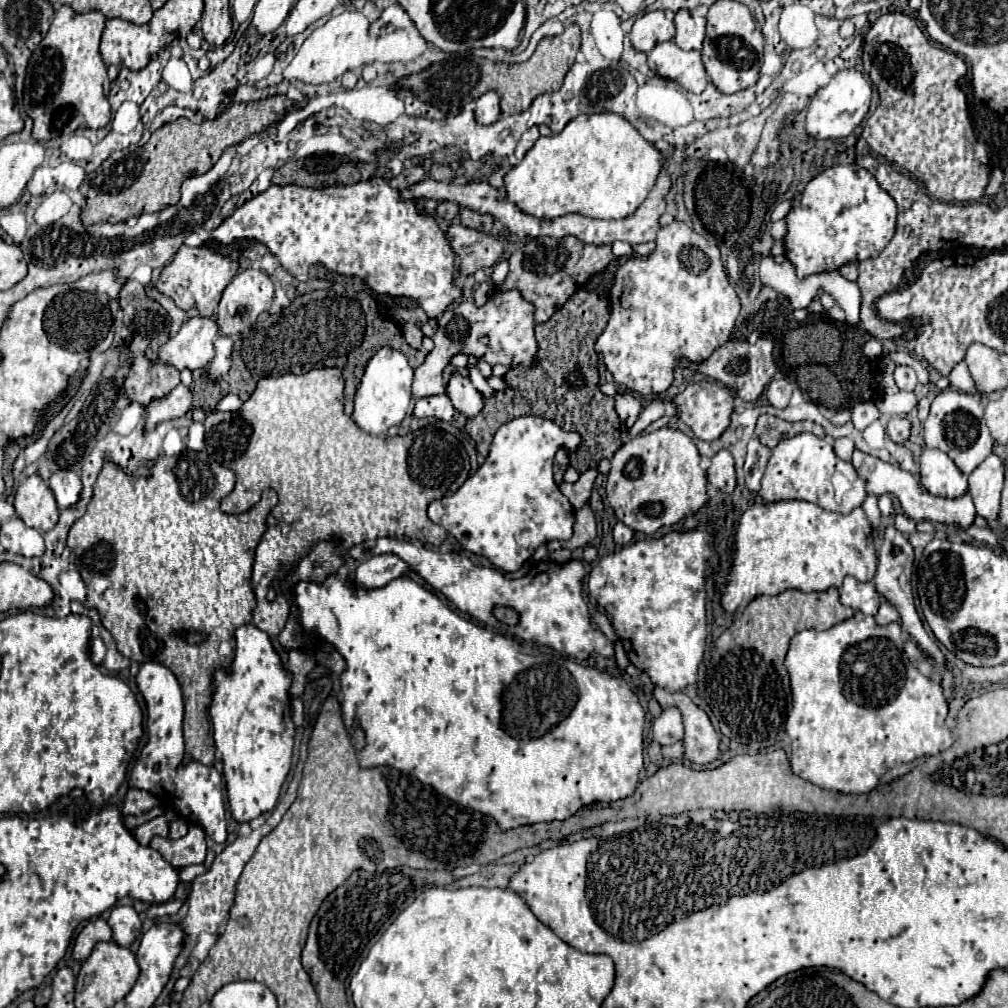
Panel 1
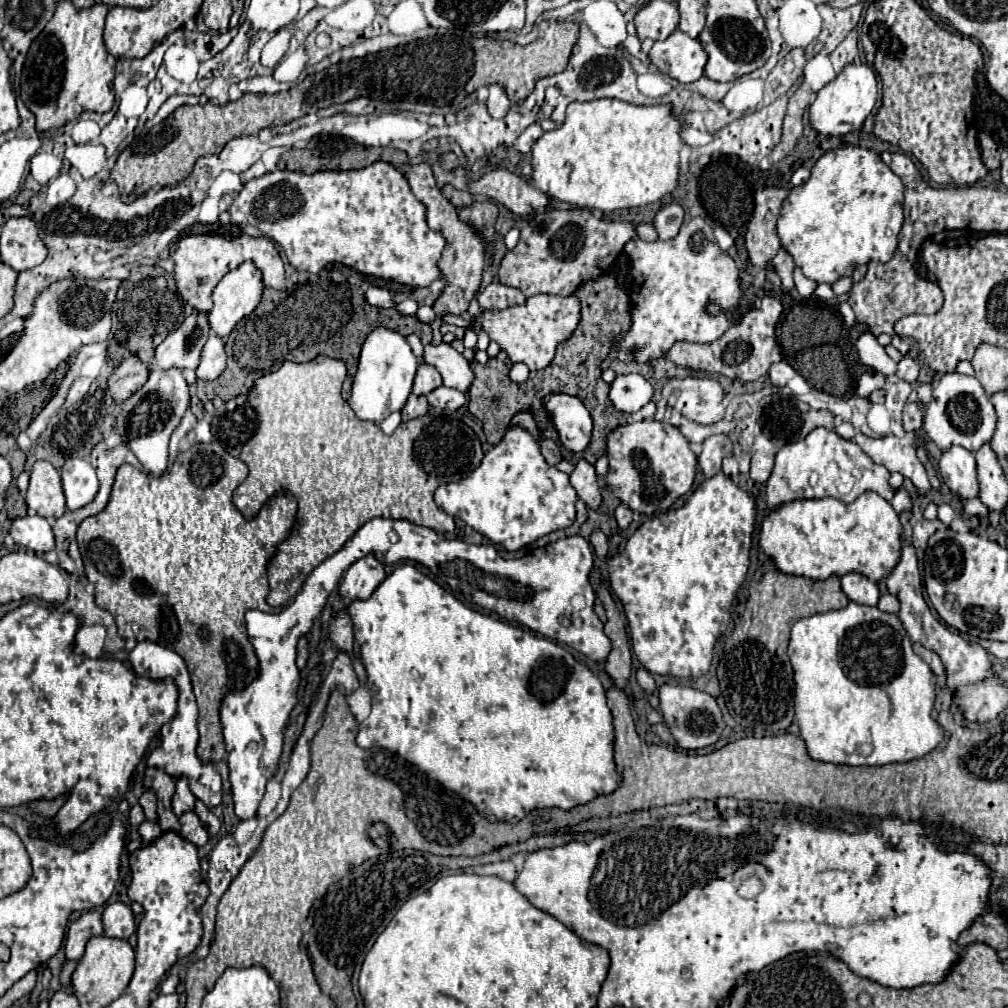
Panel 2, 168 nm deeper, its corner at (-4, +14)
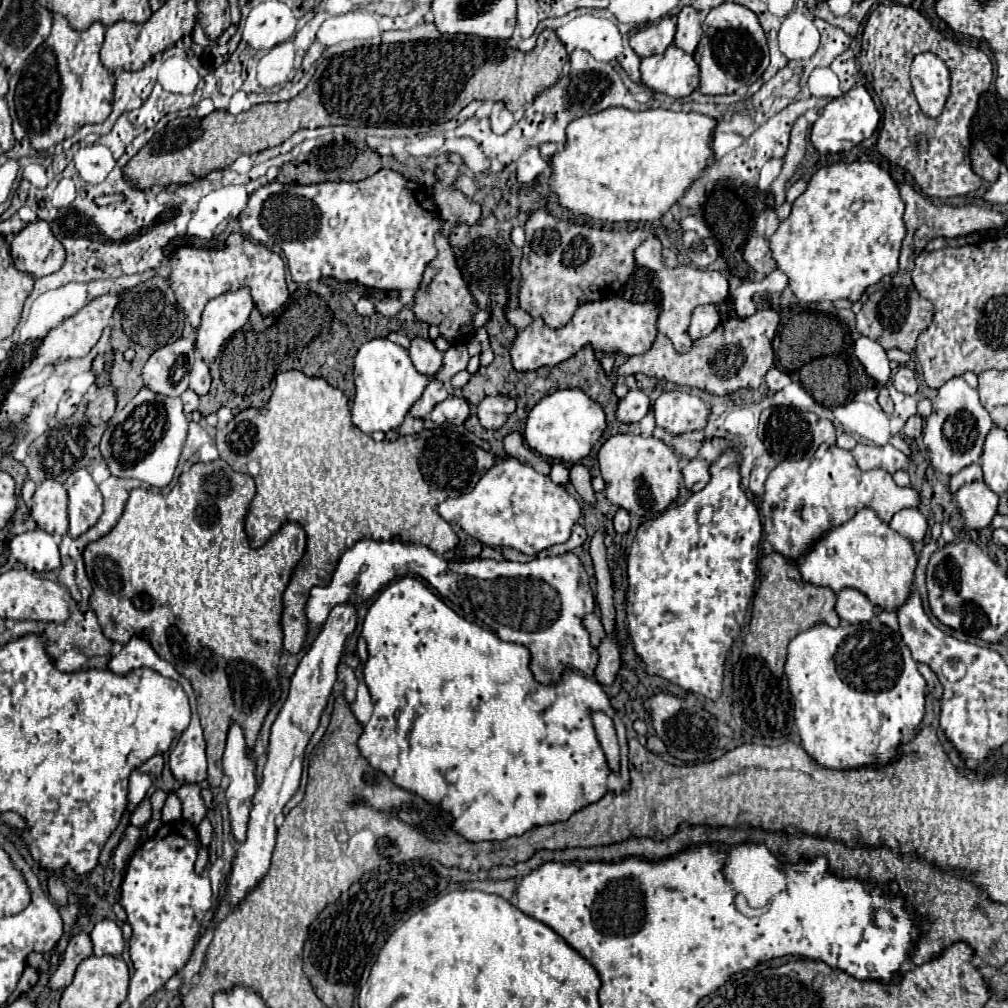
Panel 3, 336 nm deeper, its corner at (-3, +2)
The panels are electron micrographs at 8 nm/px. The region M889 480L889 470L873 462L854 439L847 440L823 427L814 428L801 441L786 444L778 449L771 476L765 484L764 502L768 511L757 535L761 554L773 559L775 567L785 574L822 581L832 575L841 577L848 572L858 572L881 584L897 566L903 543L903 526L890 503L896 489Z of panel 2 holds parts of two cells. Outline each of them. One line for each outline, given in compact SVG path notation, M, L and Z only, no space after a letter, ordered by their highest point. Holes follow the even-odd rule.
M823 427L814 428L805 439L778 449L771 476L765 484L764 502L768 511L794 500L828 497L849 504L868 491L891 501L896 489L889 480L889 470L873 462L854 439L847 440Z
M872 491L864 492L849 504L830 497L794 500L767 511L758 528L758 546L761 554L773 559L775 567L785 574L822 581L832 575L841 577L848 572L858 572L872 582L881 584L901 558L903 526L899 519L890 501Z

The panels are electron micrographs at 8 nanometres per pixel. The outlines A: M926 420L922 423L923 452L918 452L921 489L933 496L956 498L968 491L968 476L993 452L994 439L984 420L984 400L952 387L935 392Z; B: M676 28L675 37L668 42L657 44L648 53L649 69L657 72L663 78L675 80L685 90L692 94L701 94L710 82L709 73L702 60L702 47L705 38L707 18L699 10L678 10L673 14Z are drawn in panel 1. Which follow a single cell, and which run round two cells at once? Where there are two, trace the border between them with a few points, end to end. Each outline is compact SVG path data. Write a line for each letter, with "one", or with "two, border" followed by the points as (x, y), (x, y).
A: two, border (923, 444), (940, 449), (967, 477)
B: two, border (672, 40), (683, 49), (697, 49), (701, 51)

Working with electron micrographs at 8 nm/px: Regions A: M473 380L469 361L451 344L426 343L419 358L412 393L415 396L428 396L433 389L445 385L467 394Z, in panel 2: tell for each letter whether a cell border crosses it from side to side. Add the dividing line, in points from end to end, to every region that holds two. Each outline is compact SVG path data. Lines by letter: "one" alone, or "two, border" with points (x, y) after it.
A: two, border (419, 362), (432, 365), (441, 376), (443, 384)

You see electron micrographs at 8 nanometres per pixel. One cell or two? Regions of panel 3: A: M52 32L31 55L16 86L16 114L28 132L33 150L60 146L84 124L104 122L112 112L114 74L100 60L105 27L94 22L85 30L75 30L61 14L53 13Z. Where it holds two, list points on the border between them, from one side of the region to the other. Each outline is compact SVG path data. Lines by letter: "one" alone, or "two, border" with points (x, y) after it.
A: one

